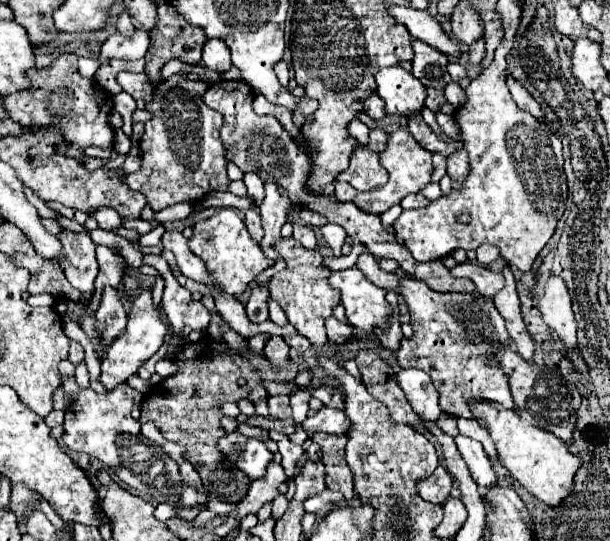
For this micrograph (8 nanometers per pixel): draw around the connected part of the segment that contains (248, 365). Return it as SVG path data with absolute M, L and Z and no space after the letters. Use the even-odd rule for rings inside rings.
M209 336L187 346L185 354L175 356L175 362L185 362L185 364L177 364L179 372L161 382L159 388L165 392L145 394L141 406L141 424L155 422L155 426L161 430L161 434L167 440L185 446L187 448L185 458L193 464L195 470L199 470L205 488L211 494L215 494L219 500L235 504L245 496L249 488L249 480L247 476L239 476L239 474L215 474L215 472L223 472L223 456L215 448L215 442L225 434L219 422L223 416L219 410L219 402L237 402L239 398L251 398L255 402L267 396L259 380L293 384L293 378L297 376L297 364L289 362L287 370L277 374L263 354L247 352L247 356L239 356L227 344L215 342ZM239 378L245 378L247 384L239 386L237 384Z

